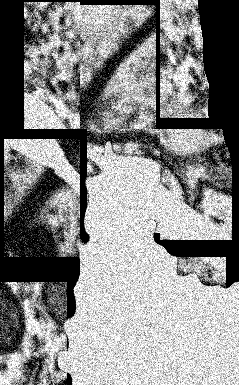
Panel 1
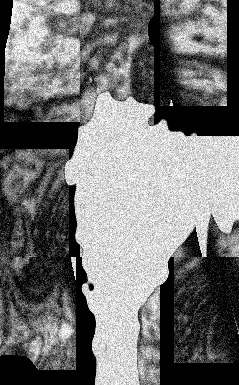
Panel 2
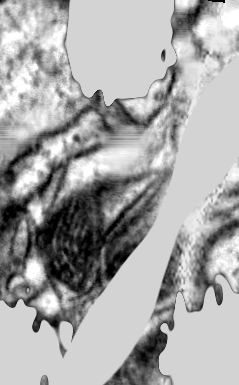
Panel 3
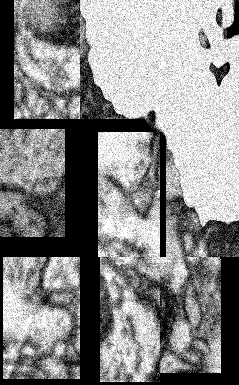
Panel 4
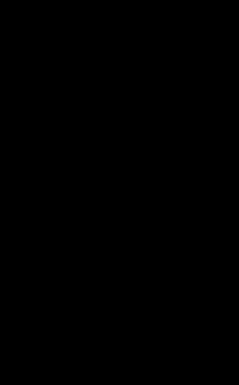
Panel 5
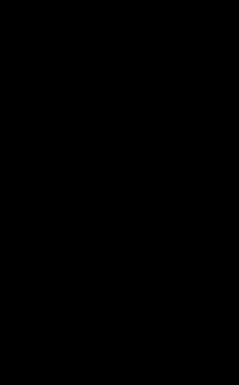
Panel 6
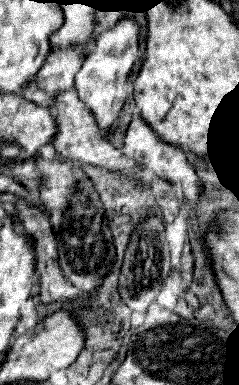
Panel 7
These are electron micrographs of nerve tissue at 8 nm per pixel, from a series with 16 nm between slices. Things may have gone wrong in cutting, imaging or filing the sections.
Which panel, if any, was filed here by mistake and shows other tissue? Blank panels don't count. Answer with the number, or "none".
1

